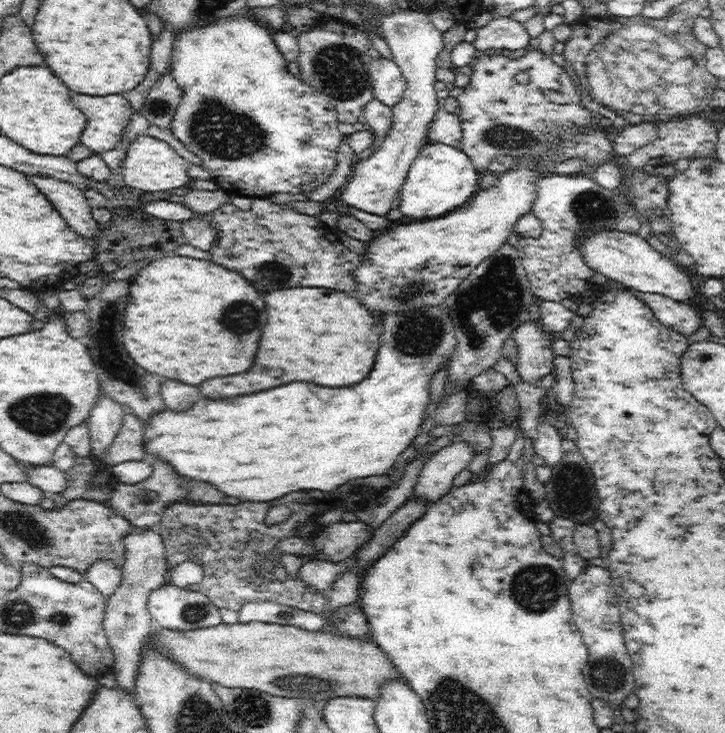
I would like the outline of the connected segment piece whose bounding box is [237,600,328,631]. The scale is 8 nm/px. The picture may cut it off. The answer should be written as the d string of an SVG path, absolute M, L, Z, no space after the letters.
M271 600L252 601L243 604L237 614L238 621L244 624L260 621L292 625L310 631L320 631L324 623L328 623L328 620L321 614L308 612L279 602L272 602Z

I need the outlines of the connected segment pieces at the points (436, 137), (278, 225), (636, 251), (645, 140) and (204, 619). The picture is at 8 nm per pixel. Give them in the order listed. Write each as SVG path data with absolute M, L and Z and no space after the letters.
M448 95L436 111L427 134L428 143L441 142L461 150L462 129L459 121L459 102Z
M267 197L253 198L250 210L244 211L230 200L219 209L208 214L211 225L217 230L215 243L211 246L210 256L214 264L244 274L260 292L272 292L294 286L322 286L342 292L356 290L354 270L361 264L363 255L352 252L340 239L340 231L322 223L317 215L300 213L286 205L275 204Z
M602 230L587 237L586 234L582 234L578 241L582 255L590 268L616 282L623 283L629 289L662 294L681 303L694 296L688 276L676 264L672 264L668 257L656 252L654 247L638 233Z
M644 121L635 125L625 126L613 138L613 152L620 156L628 156L634 150L656 140L658 122Z
M164 583L148 595L147 609L156 627L171 630L198 630L222 623L219 608L207 597L205 591L195 591L191 588L180 588Z

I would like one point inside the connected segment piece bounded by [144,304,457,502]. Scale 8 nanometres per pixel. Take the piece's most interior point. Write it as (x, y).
(300, 436)

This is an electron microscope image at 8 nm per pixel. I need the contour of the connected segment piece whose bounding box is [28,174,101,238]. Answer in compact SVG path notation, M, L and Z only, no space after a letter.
M34 174L28 176L28 180L50 200L50 204L62 214L62 218L66 218L78 235L97 238L101 226L92 217L92 208L82 189L52 176Z

